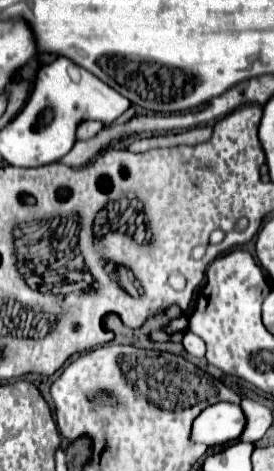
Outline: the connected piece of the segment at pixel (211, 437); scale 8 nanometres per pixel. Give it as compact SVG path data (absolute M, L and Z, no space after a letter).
M221 402L205 408L193 422L191 438L193 442L205 444L209 448L237 440L245 428L243 410L235 404Z

